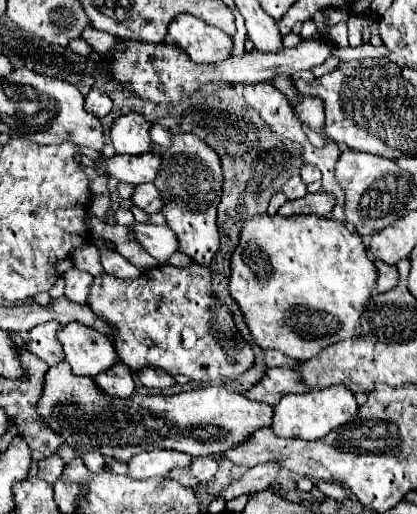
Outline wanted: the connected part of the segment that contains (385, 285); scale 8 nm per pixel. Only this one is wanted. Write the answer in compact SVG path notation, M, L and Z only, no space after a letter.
M374 260L376 270L378 270L378 280L376 280L376 292L388 292L398 284L398 270L392 266L384 266L384 262Z

